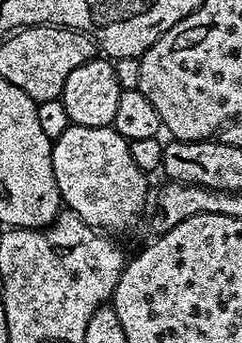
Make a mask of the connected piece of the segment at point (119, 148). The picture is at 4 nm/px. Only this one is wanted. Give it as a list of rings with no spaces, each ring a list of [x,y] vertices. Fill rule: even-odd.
[[[67,127],[59,139],[51,145],[53,177],[57,177],[59,198],[66,210],[72,211],[81,221],[85,221],[104,233],[116,233],[131,227],[139,219],[139,210],[147,203],[148,172],[137,169],[131,153],[131,145],[114,127]]]

